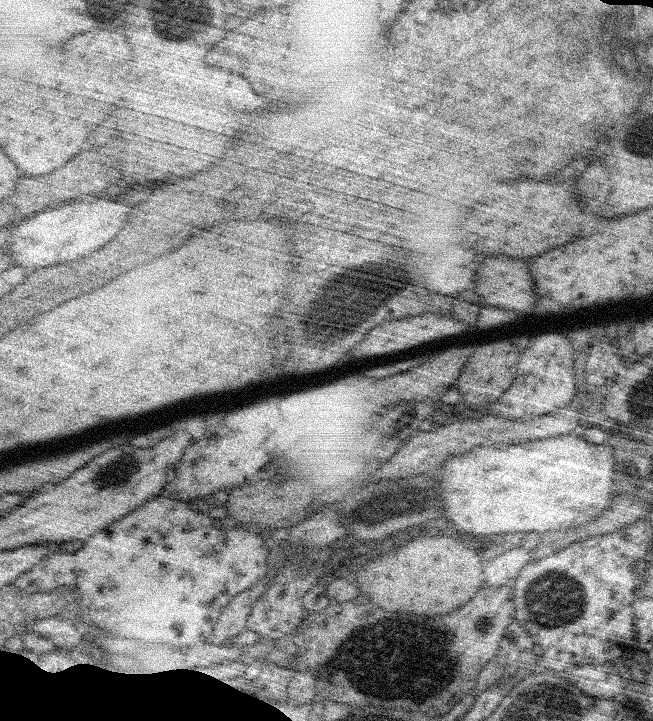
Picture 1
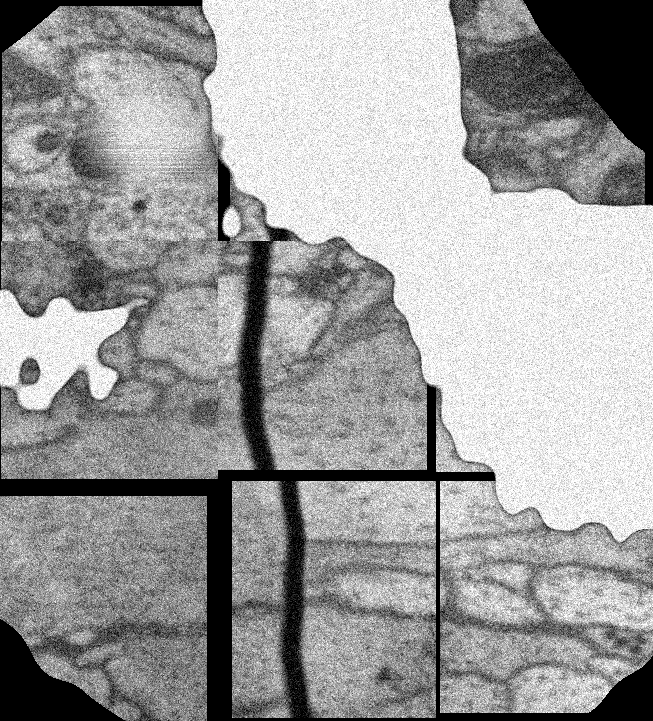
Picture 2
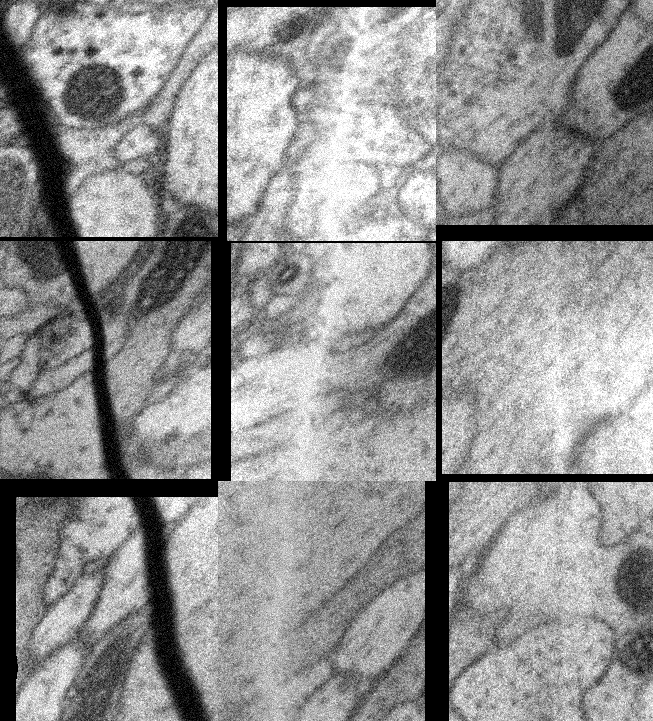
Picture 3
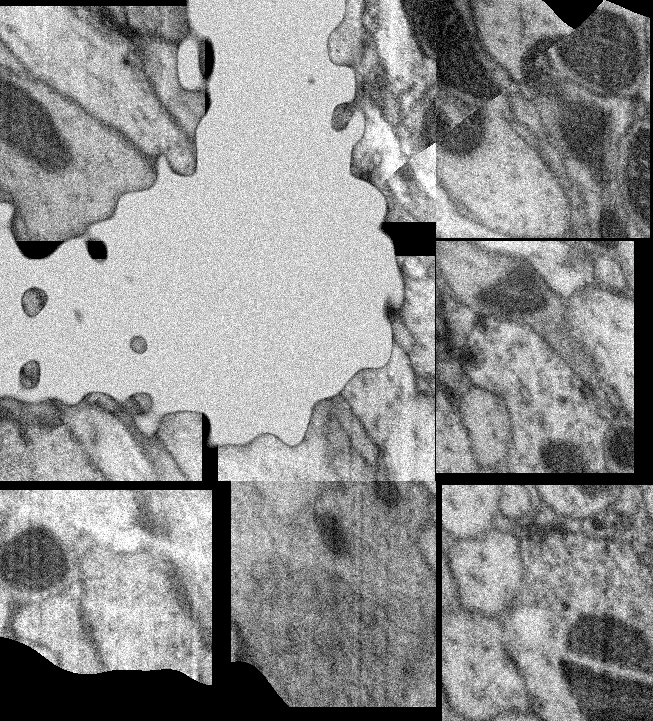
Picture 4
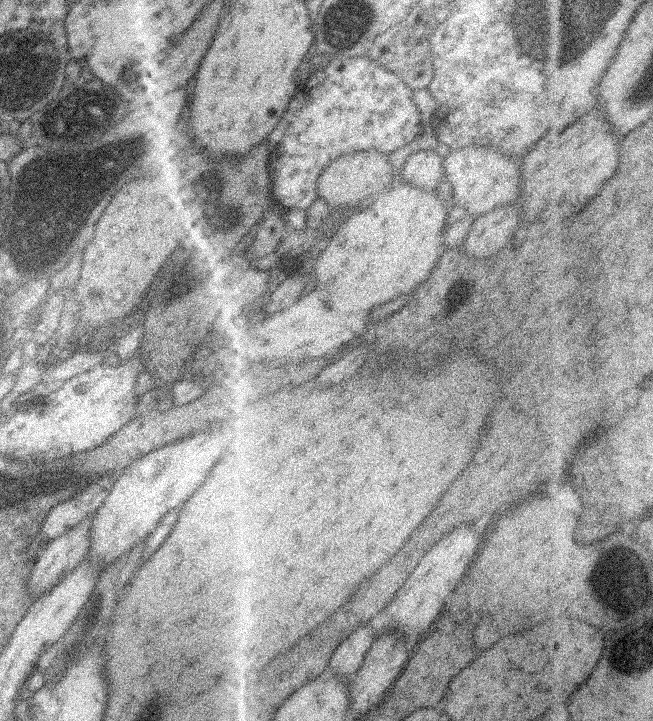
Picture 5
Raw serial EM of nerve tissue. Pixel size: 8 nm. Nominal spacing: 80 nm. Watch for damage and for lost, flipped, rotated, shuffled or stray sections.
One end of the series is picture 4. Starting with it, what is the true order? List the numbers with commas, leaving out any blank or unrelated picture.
4, 2, 5, 3, 1

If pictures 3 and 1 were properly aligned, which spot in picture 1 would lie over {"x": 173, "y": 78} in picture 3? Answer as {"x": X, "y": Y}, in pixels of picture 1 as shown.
{"x": 584, "y": 538}

